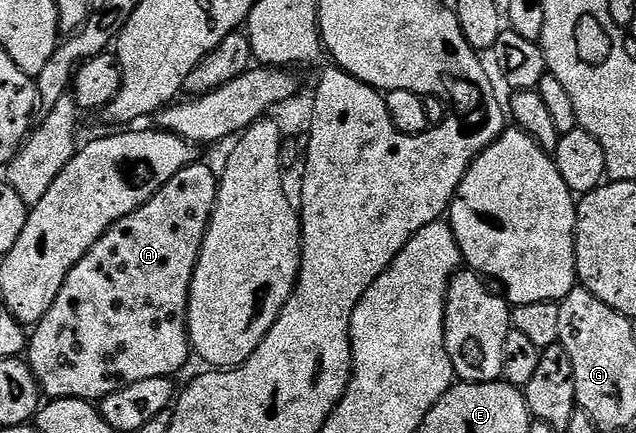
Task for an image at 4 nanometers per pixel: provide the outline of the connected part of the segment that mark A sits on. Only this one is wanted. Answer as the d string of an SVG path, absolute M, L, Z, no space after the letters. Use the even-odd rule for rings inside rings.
M199 160L193 166L184 168L152 196L136 212L124 216L114 227L101 238L94 247L88 251L68 272L52 308L33 327L34 335L28 338L28 361L32 372L38 377L39 387L47 399L57 398L81 398L87 400L101 400L124 388L129 382L139 382L140 380L152 380L153 378L168 378L177 375L177 370L192 358L192 347L190 345L190 328L186 325L186 308L190 305L190 285L194 279L194 269L198 263L198 257L202 251L202 245L206 239L206 230L210 226L210 217L214 211L214 205L218 202L218 184L220 181L216 170L210 166L205 166L205 161Z

